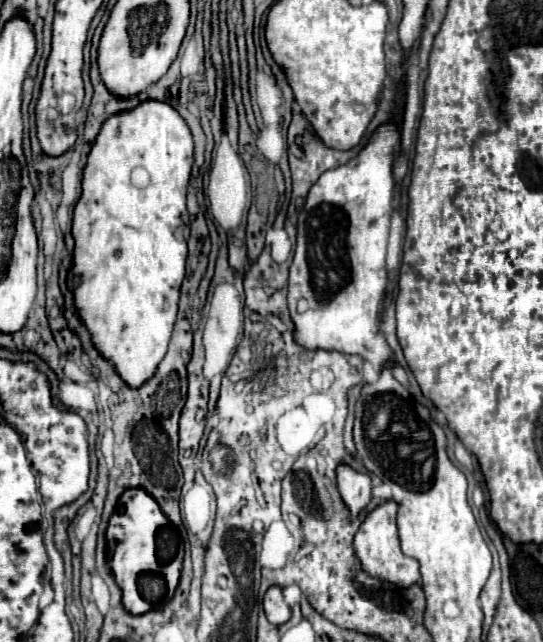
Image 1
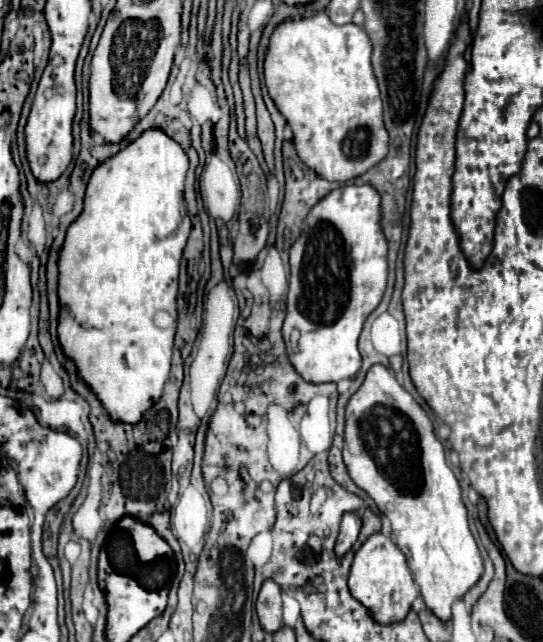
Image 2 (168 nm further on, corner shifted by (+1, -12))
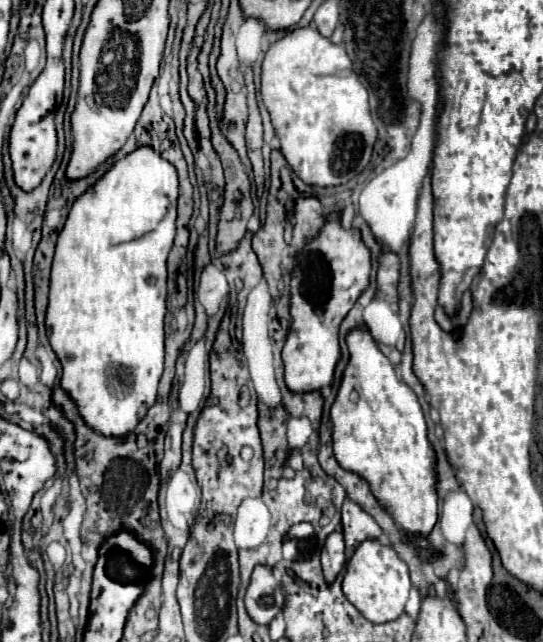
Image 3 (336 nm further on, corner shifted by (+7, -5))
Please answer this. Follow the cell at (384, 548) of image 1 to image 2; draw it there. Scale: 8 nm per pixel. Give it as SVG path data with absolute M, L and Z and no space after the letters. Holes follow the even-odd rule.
M381 532L369 536L369 540L365 540L357 550L349 574L349 590L351 596L369 610L371 618L383 626L405 620L413 600L419 596L419 588L407 568L403 552L391 542L389 536L383 536Z

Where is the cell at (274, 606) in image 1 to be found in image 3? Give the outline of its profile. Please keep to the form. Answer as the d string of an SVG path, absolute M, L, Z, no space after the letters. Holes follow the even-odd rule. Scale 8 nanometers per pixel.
M263 565L255 567L245 593L245 607L249 617L259 625L269 625L271 619L281 611L283 601L283 589L277 585L271 569Z

